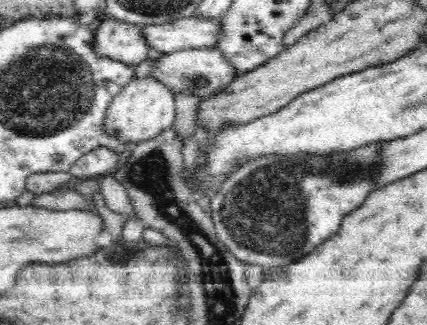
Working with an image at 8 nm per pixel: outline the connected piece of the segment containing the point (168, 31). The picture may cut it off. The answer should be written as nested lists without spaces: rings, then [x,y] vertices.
[[[194,16],[162,25],[144,25],[142,39],[149,48],[169,54],[185,49],[212,48],[221,34],[221,20]]]

